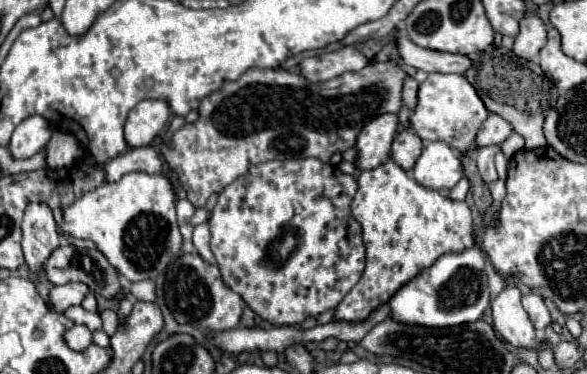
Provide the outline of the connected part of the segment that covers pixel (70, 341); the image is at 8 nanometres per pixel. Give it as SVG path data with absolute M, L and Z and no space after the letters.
M73 325L67 333L65 333L65 341L71 349L75 351L83 351L85 347L91 345L91 331L85 325Z

